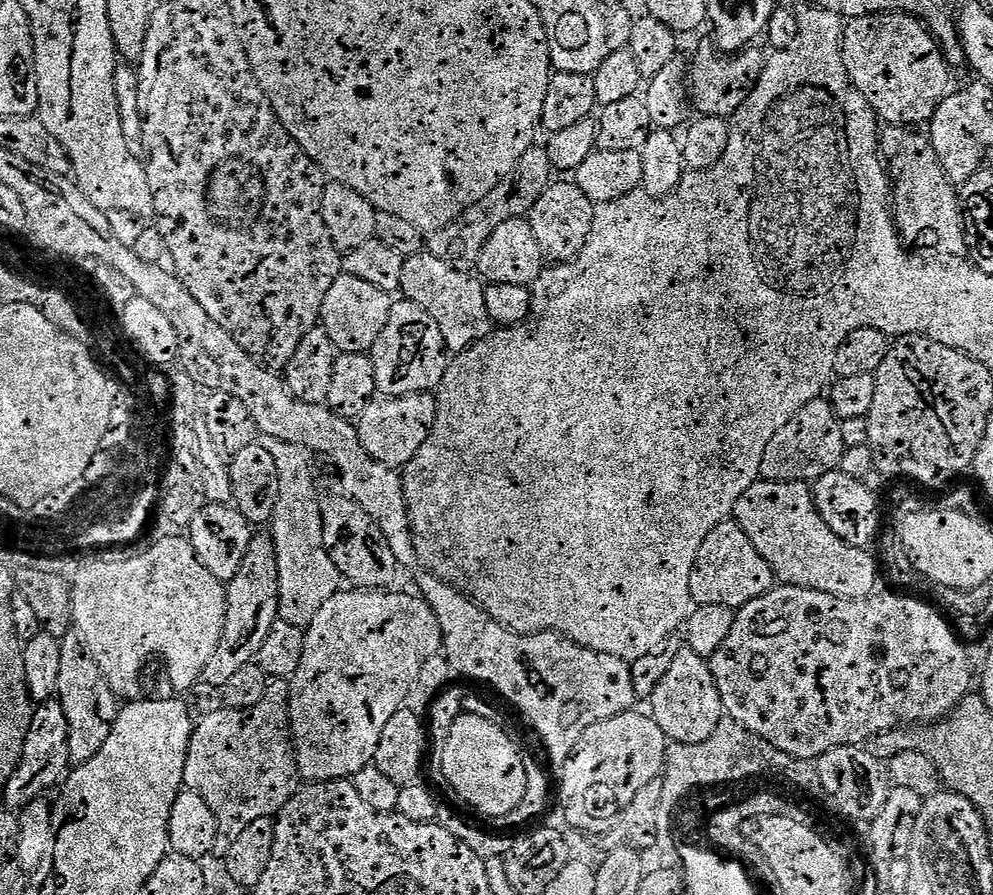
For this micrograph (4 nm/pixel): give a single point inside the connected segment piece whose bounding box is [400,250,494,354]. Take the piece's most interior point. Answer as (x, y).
(455, 300)

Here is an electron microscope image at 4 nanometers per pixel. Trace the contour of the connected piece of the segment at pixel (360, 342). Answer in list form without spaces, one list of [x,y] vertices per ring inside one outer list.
[[[341,274],[334,286],[330,286],[330,294],[326,294],[322,313],[322,327],[330,334],[337,353],[371,353],[374,342],[378,342],[378,334],[382,334],[390,318],[393,303],[393,297],[378,290],[378,286],[370,286],[370,282],[362,282],[362,278]]]

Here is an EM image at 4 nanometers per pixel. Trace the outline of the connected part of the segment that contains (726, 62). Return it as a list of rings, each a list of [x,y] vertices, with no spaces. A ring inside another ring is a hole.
[[[715,47],[700,48],[696,52],[696,57],[690,60],[690,104],[697,108],[700,116],[722,116],[730,118],[741,106],[748,101],[752,95],[754,86],[760,81],[760,75],[766,63],[765,53],[745,50],[735,54],[725,54]]]

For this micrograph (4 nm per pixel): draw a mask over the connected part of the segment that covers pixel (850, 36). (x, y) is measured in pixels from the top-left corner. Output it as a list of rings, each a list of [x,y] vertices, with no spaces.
[[[877,12],[875,16],[857,16],[844,29],[844,65],[850,82],[864,95],[864,101],[888,126],[927,125],[950,91],[950,65],[940,42],[928,31],[923,20],[906,12]]]

